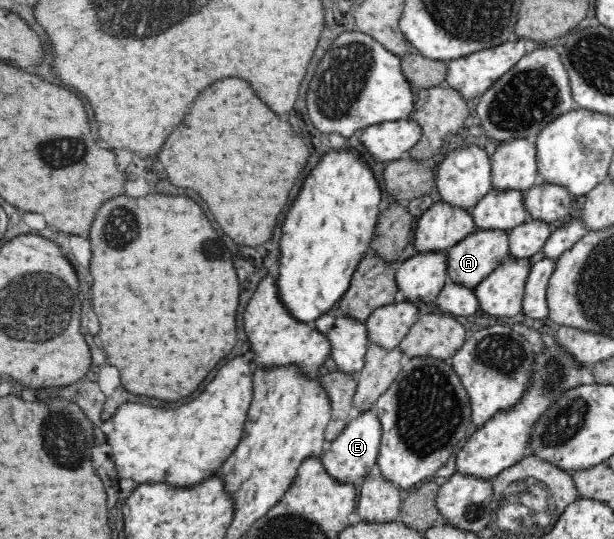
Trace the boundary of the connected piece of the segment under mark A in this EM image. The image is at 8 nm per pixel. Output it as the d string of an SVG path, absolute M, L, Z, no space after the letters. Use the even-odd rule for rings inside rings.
M475 231L446 252L448 277L474 289L509 257L507 231Z

